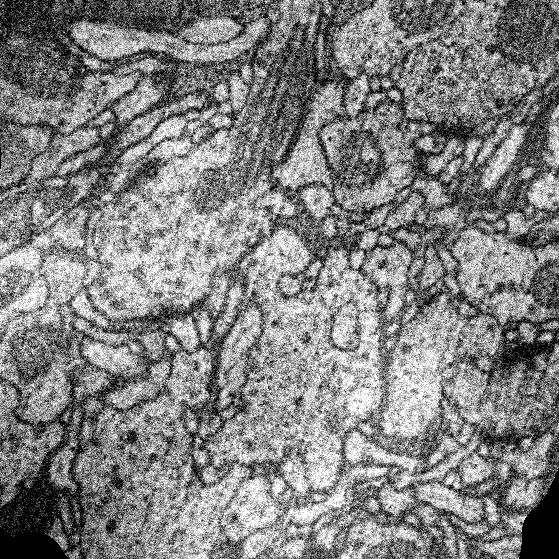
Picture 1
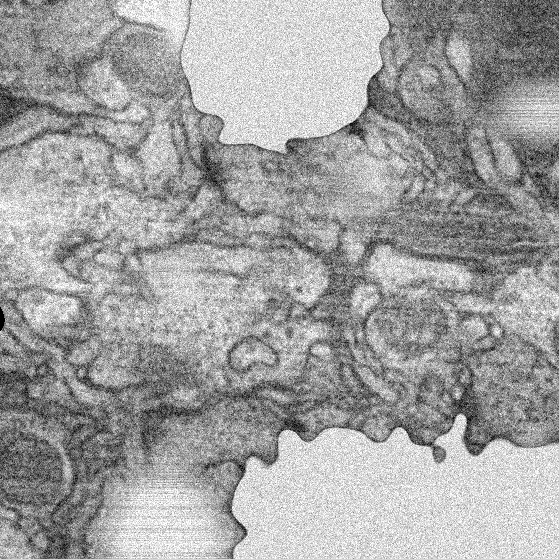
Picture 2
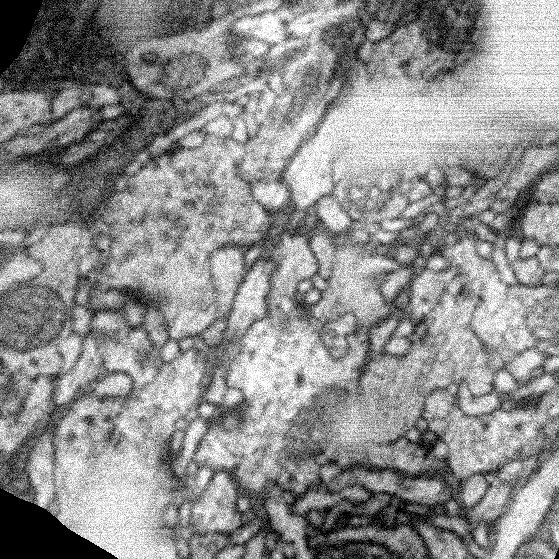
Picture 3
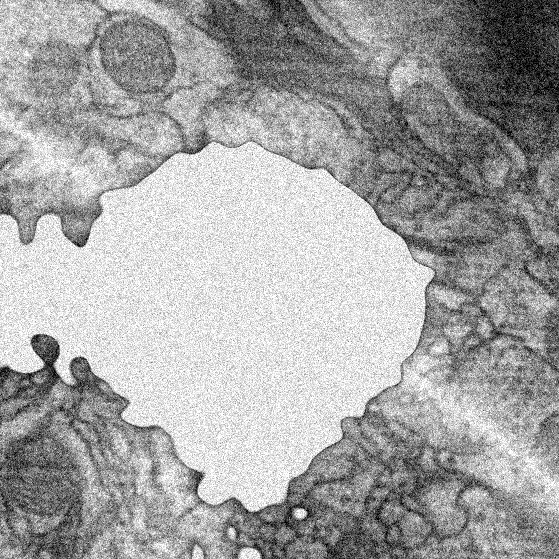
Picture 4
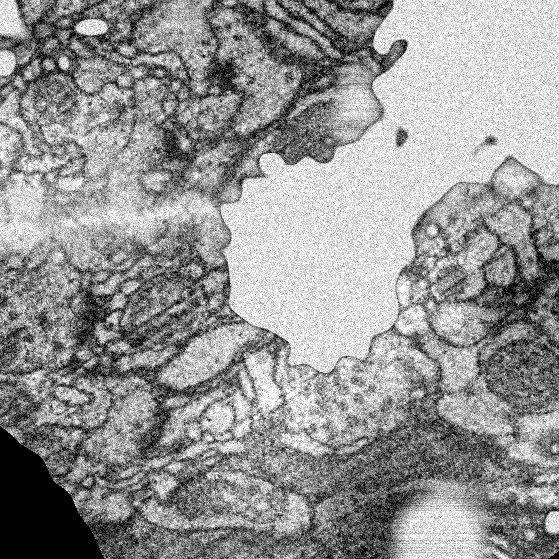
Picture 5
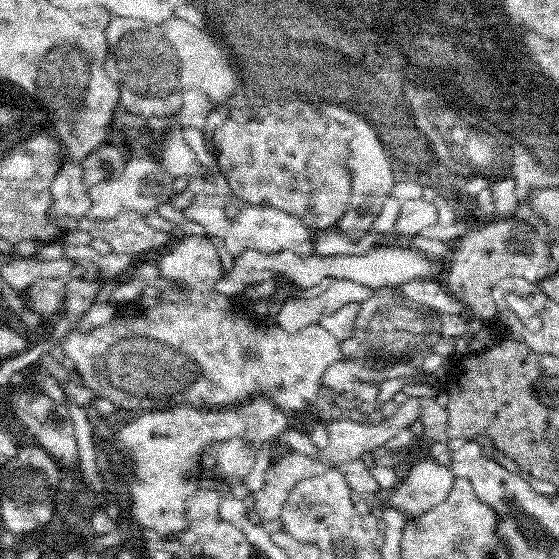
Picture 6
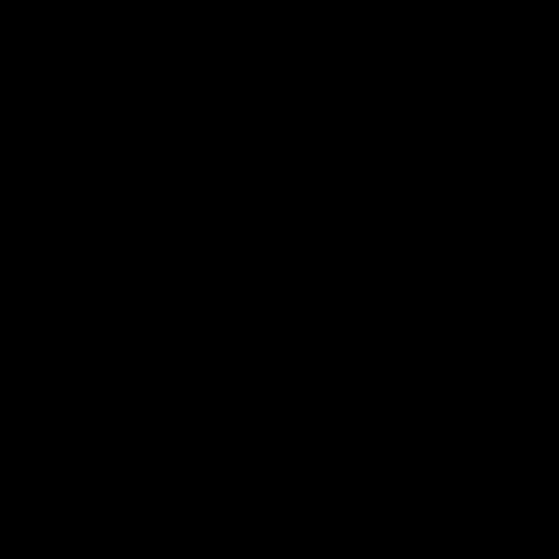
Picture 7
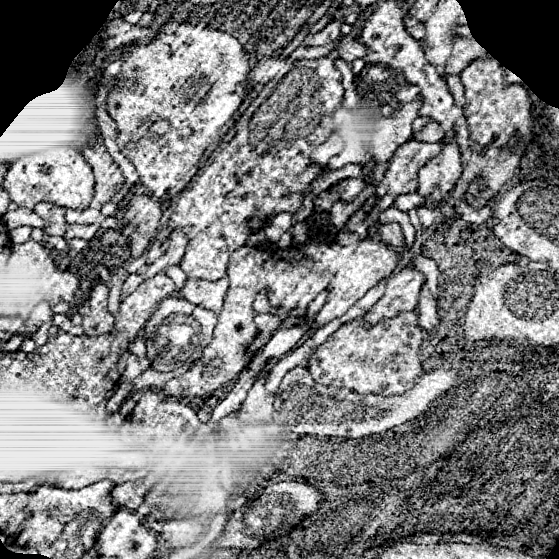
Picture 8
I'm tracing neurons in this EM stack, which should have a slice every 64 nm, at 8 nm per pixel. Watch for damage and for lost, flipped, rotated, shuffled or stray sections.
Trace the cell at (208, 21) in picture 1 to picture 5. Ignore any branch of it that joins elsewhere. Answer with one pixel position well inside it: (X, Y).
(164, 485)

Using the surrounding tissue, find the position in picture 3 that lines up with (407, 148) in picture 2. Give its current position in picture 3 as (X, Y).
(207, 111)

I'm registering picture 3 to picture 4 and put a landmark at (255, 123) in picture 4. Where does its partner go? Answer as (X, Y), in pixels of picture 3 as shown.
(136, 235)

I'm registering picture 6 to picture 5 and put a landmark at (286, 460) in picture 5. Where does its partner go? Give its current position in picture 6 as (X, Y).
(390, 135)

